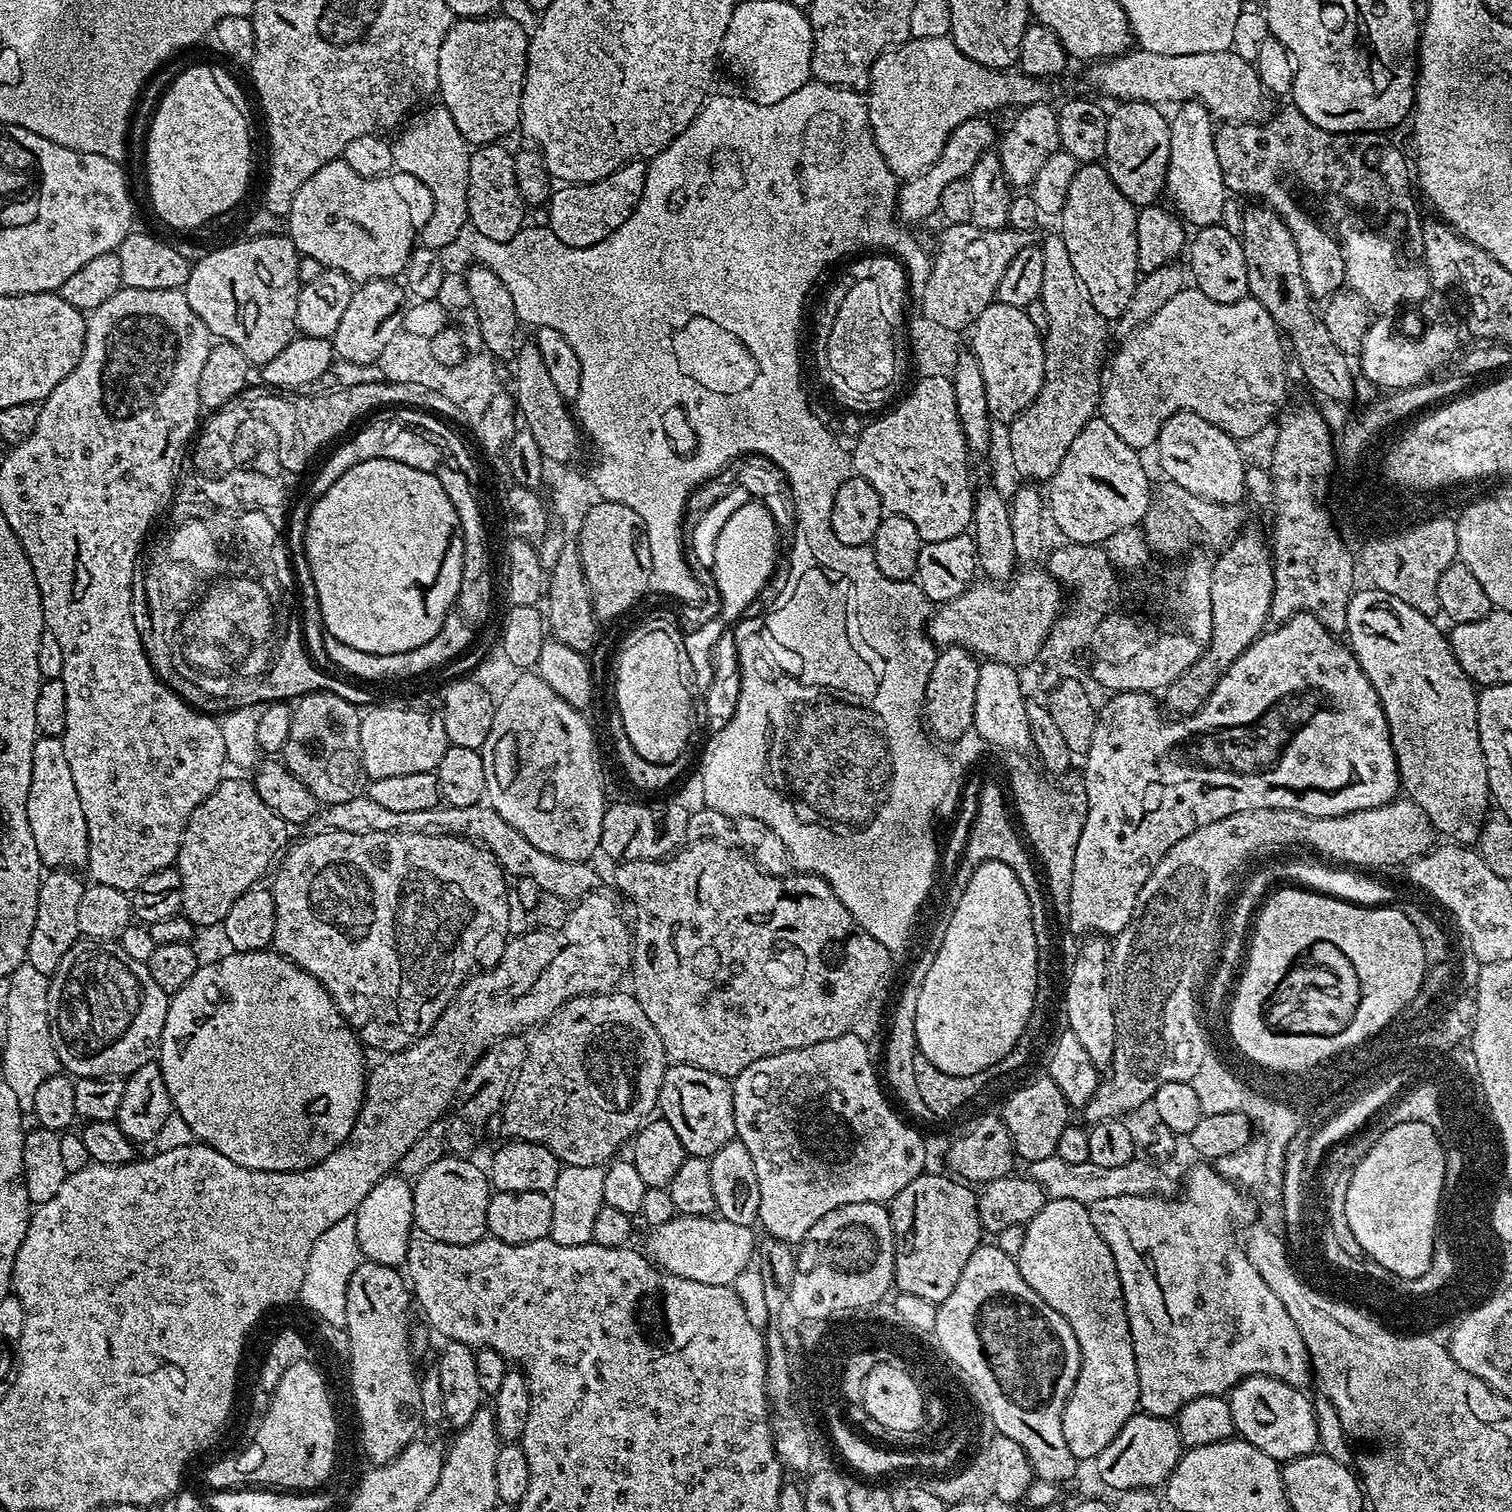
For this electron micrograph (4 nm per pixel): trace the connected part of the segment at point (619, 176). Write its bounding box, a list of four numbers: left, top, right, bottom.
[546,159,645,248]

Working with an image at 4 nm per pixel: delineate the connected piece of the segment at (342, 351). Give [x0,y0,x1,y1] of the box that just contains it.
[330,279,406,365]

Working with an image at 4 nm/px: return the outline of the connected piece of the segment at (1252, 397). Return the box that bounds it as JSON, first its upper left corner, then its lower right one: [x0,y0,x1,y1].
[1099,286,1288,450]

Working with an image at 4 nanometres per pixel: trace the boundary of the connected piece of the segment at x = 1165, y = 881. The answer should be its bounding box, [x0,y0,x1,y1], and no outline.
[1082,798,1438,1125]

